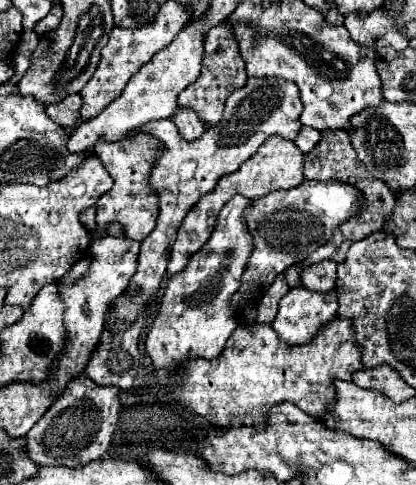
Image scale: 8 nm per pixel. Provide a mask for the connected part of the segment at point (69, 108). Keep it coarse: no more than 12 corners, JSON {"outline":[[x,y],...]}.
{"outline":[[69,96],[61,104],[49,104],[47,114],[61,128],[81,122],[83,98]]}

